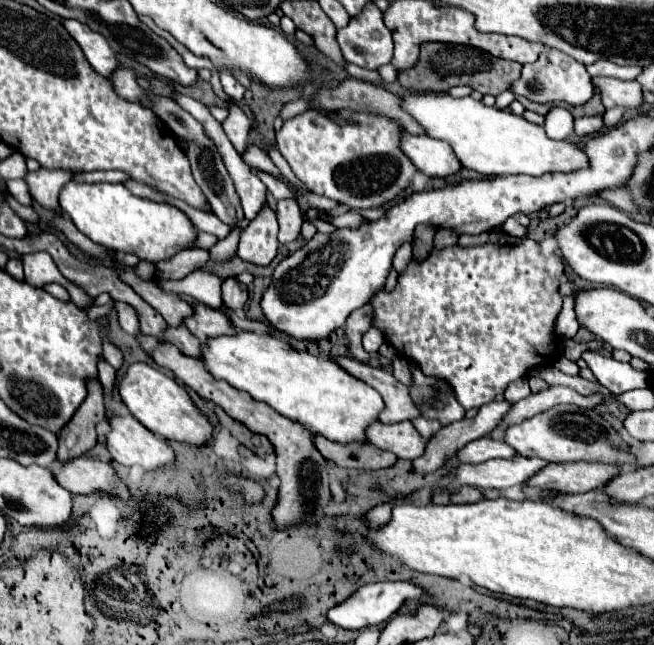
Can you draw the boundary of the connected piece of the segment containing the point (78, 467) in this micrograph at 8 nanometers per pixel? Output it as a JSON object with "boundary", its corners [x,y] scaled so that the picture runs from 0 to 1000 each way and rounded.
{"boundary":[[[115,710],[109,716],[81,726],[87,747],[102,757],[109,766],[142,766],[161,763],[167,769],[185,772],[188,778],[203,775],[194,750],[179,738],[170,719],[139,713],[139,710]]]}

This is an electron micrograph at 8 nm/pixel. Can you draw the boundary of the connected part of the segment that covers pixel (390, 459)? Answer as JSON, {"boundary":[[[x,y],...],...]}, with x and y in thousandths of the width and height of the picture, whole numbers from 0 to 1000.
{"boundary":[[[482,676],[482,691],[485,698],[506,716],[512,716],[521,726],[540,726],[540,729],[555,729],[543,722],[561,722],[561,732],[583,729],[583,726],[598,726],[607,716],[607,707],[589,698],[580,698],[570,688],[515,688],[506,685],[494,676]]]}

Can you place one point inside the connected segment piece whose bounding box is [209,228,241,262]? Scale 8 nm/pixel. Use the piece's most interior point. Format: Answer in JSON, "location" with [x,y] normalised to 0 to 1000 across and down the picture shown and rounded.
{"location":[338,389]}

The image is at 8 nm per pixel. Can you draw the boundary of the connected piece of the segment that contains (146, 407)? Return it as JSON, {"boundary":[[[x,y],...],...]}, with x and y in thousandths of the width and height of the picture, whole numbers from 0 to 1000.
{"boundary":[[[203,564],[197,567],[191,586],[182,592],[182,611],[200,642],[231,670],[252,682],[283,685],[289,691],[313,691],[323,682],[326,657],[313,639],[301,633],[301,626],[289,617],[280,598],[274,598],[265,586],[252,583],[240,571],[225,564]]]}

